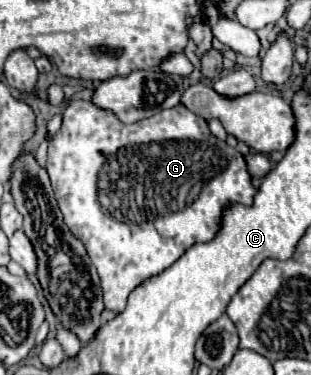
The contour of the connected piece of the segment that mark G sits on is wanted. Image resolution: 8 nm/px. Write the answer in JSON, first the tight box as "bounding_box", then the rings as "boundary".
{"bounding_box":[47,101,255,313],"boundary":[[[71,101],[67,105],[67,109],[63,111],[63,125],[61,129],[51,137],[49,141],[49,157],[47,157],[47,173],[51,177],[51,185],[59,203],[59,209],[63,213],[65,223],[69,225],[69,229],[73,231],[73,235],[77,239],[81,239],[87,247],[87,253],[91,255],[91,261],[95,263],[99,277],[101,277],[101,285],[103,285],[103,299],[105,299],[105,307],[111,309],[113,313],[121,313],[127,307],[127,297],[131,295],[131,291],[135,287],[139,287],[145,279],[151,279],[159,273],[163,273],[165,269],[169,269],[189,247],[197,245],[197,243],[207,243],[213,241],[219,235],[221,229],[221,221],[223,221],[223,213],[229,205],[233,203],[241,203],[241,205],[253,205],[253,197],[255,197],[255,187],[251,185],[251,175],[247,171],[245,159],[243,155],[229,147],[225,141],[219,141],[207,127],[207,121],[195,113],[191,113],[185,105],[177,105],[173,109],[163,109],[153,117],[147,117],[143,121],[135,121],[131,125],[119,121],[119,117],[115,117],[115,113],[111,113],[109,109],[99,109],[93,101]]]}

